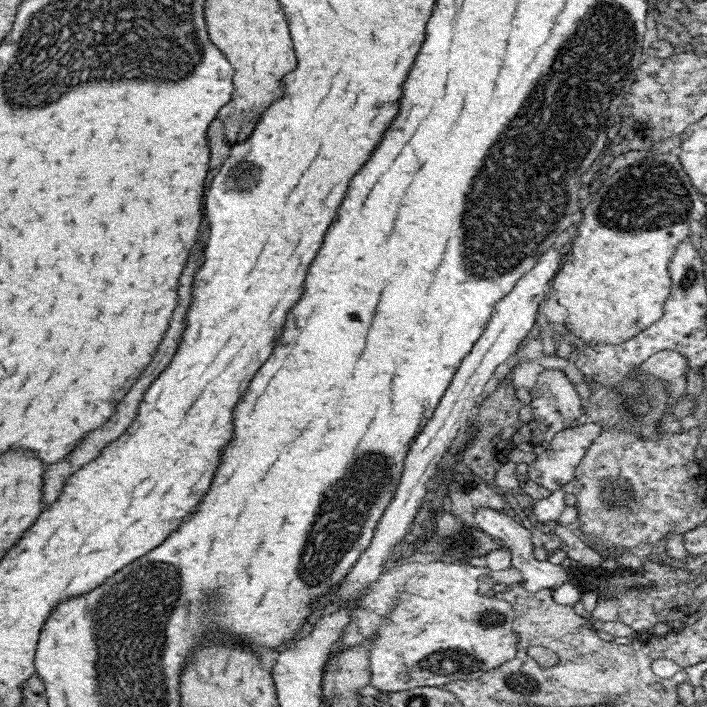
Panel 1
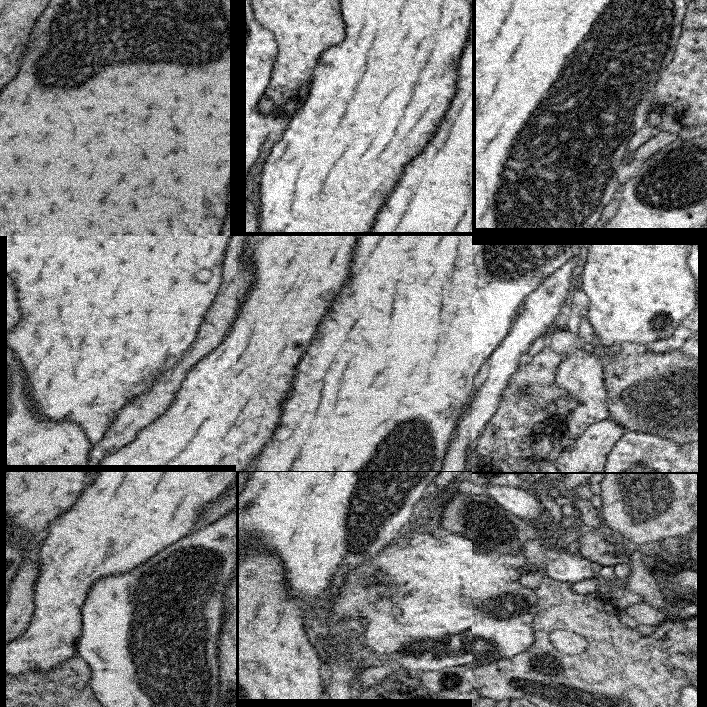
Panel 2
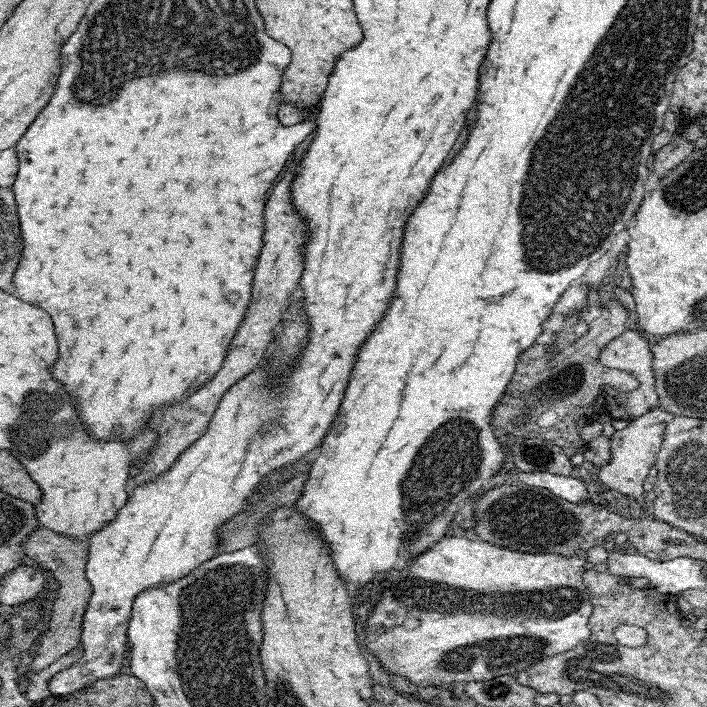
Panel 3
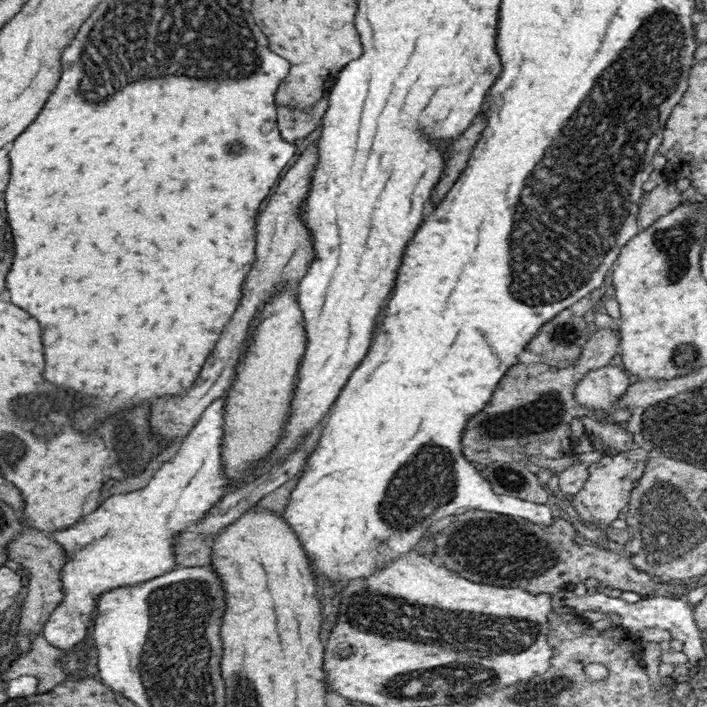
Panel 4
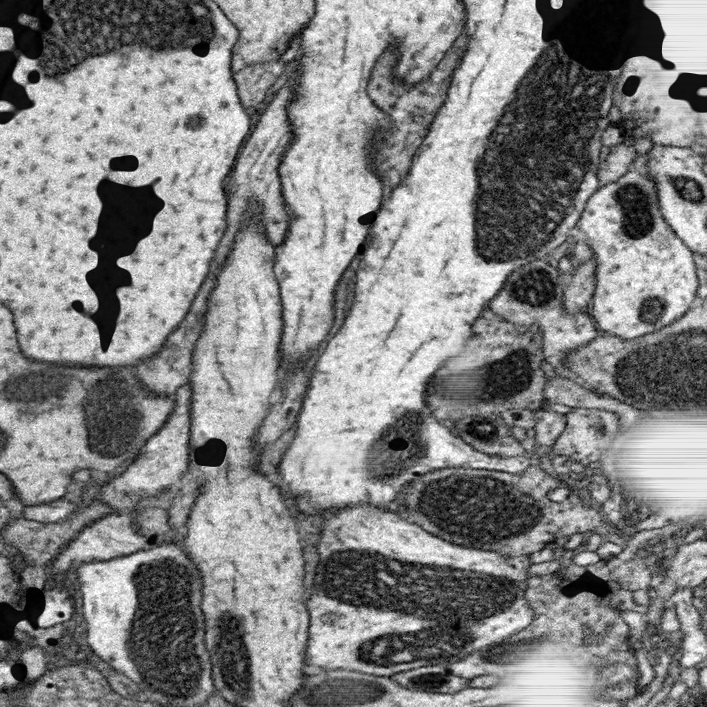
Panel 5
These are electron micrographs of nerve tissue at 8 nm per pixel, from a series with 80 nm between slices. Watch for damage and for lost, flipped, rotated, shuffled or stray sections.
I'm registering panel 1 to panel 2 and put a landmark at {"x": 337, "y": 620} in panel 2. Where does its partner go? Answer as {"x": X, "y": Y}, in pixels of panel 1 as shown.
{"x": 296, "y": 642}

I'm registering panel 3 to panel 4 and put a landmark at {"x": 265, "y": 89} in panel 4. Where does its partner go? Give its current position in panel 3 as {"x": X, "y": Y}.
{"x": 265, "y": 74}

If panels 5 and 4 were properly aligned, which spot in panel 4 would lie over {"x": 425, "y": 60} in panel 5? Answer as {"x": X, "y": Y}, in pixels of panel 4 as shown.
{"x": 466, "y": 99}

